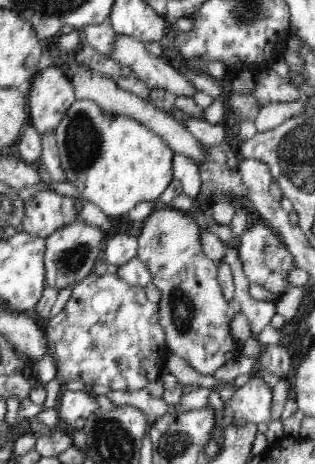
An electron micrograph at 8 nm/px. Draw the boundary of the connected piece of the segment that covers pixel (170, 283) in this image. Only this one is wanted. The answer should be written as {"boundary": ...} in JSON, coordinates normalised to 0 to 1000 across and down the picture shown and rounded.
{"boundary":[[[508,446],[463,472],[438,509],[435,552],[463,569],[479,588],[483,608],[511,627],[505,651],[505,692],[524,716],[524,739],[540,761],[575,767],[594,784],[638,808],[679,808],[683,802],[737,774],[768,767],[762,739],[733,722],[733,694],[756,675],[768,675],[759,653],[724,651],[689,599],[689,575],[641,543],[638,491],[606,468],[568,450]]]}

